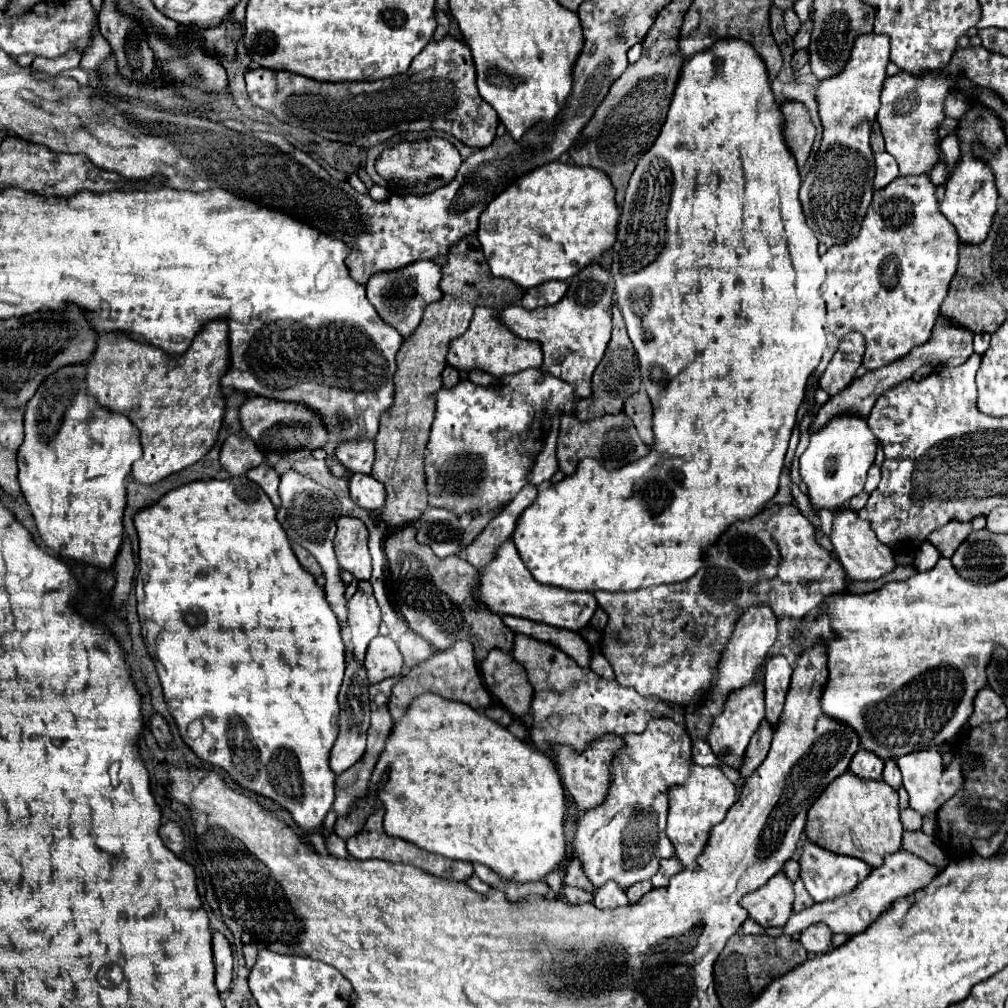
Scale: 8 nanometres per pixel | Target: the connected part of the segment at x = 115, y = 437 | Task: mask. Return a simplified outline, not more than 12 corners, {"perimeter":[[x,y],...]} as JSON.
{"perimeter":[[86,365],[50,375],[24,411],[18,481],[44,543],[110,569],[126,415],[96,407]]}

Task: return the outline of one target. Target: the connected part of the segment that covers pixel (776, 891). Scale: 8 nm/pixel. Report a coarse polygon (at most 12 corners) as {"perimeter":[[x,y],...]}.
{"perimeter":[[780,871],[740,905],[762,927],[792,915],[792,881]]}

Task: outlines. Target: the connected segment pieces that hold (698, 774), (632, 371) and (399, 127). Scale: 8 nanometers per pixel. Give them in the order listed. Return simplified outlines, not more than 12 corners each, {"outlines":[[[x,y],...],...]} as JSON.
{"outlines":[[[690,767],[668,789],[666,835],[698,869],[710,829],[736,801],[720,767]],[[612,303],[612,337],[582,421],[620,413],[640,389],[638,357]],[[430,41],[406,73],[320,83],[246,69],[252,103],[362,149],[450,133],[482,149],[496,111],[470,47]]]}

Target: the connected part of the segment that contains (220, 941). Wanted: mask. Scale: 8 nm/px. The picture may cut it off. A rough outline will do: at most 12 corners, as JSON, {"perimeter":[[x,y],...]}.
{"perimeter":[[222,933],[212,935],[216,987],[232,981],[232,949]]}

